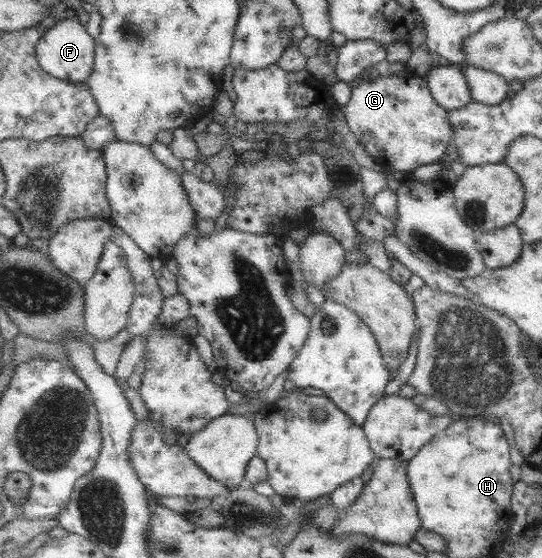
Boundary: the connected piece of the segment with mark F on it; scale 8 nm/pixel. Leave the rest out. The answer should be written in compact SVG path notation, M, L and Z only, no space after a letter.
M65 19L53 29L47 29L45 37L38 46L38 58L41 66L58 79L69 82L87 82L96 69L96 36L87 31L87 27L77 19Z

